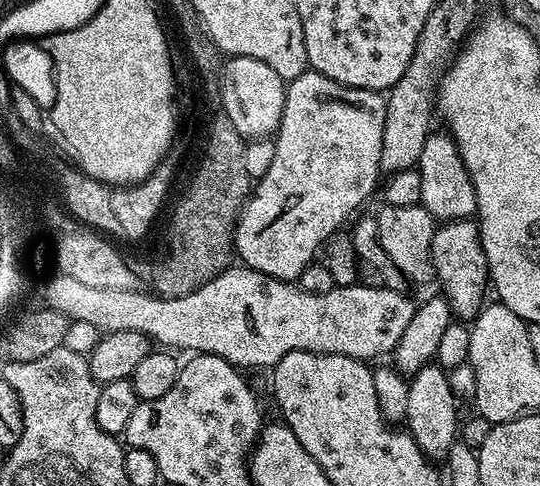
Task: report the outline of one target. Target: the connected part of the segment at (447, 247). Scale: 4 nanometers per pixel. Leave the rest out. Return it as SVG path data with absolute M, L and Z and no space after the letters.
M463 217L457 221L445 221L432 230L432 271L440 280L439 292L452 308L453 318L471 322L486 304L484 296L490 293L488 260L480 242L480 227L475 220Z

